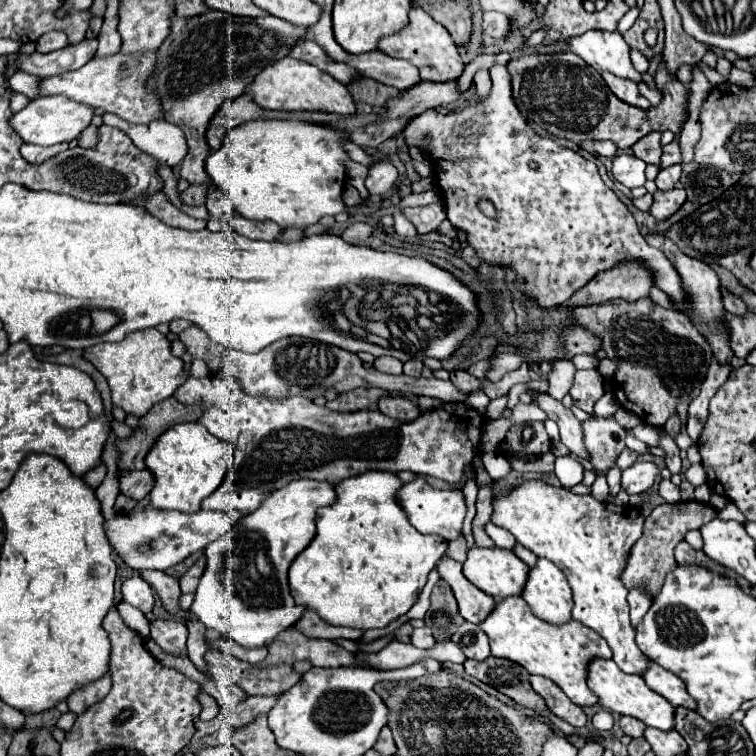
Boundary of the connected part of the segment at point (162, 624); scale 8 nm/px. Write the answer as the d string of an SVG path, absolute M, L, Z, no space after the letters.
M156 620L150 624L152 630L152 640L168 654L174 656L188 656L186 650L186 638L188 638L188 628L184 622L176 620Z

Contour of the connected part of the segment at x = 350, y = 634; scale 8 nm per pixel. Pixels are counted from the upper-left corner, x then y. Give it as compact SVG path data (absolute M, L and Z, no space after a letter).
M306 610L302 614L302 618L296 622L298 628L302 628L302 632L306 632L306 636L316 636L316 638L350 638L356 640L362 636L362 632L354 632L352 628L338 628L338 626L328 626L324 620L318 620L314 616L314 612Z

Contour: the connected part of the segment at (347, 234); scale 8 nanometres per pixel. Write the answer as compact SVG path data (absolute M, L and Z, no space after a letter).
M354 222L342 232L342 238L350 244L366 244L366 238L370 234L372 234L372 226L368 222Z

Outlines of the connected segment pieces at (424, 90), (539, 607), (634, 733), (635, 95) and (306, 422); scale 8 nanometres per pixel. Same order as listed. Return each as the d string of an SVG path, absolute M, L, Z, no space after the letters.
M420 80L418 84L402 90L398 96L390 98L384 106L384 112L380 114L352 114L352 116L342 116L342 114L332 114L332 112L308 112L308 120L310 122L322 122L322 124L336 124L338 128L344 128L350 134L350 140L358 146L378 146L384 140L388 140L390 136L398 134L404 126L406 120L410 120L410 116L416 116L418 112L424 112L426 108L438 108L444 104L450 104L458 98L462 98L466 92L458 90L458 80L450 80L450 82L426 82Z
M538 558L536 566L530 568L522 598L528 602L532 612L546 622L562 624L570 620L572 592L568 580L556 564L546 558Z
M620 716L618 724L620 724L620 728L624 730L624 734L628 734L628 736L632 736L632 738L642 736L642 732L644 732L644 728L646 728L646 724L642 724L640 720L636 720L636 718L632 718L632 716Z
M602 72L602 78L604 78L604 82L608 84L608 88L610 88L620 100L624 100L624 102L628 102L628 104L634 104L634 106L638 106L638 108L650 108L650 102L638 92L634 80L620 78L620 76L612 74L612 72Z
M206 376L206 378L188 378L176 392L174 398L184 406L200 406L202 416L198 422L214 436L226 440L234 446L234 462L222 482L222 486L202 502L204 510L242 510L246 514L254 512L274 490L284 488L286 484L312 478L326 480L330 484L340 484L350 476L358 476L370 470L400 472L410 470L416 474L428 474L440 478L448 484L458 484L462 480L462 470L472 456L478 452L482 416L468 408L462 402L448 402L432 412L420 414L414 422L400 422L384 416L378 410L360 410L360 412L332 412L328 408L316 406L312 400L302 396L292 396L286 400L266 400L250 398L238 388L236 380L230 376Z

